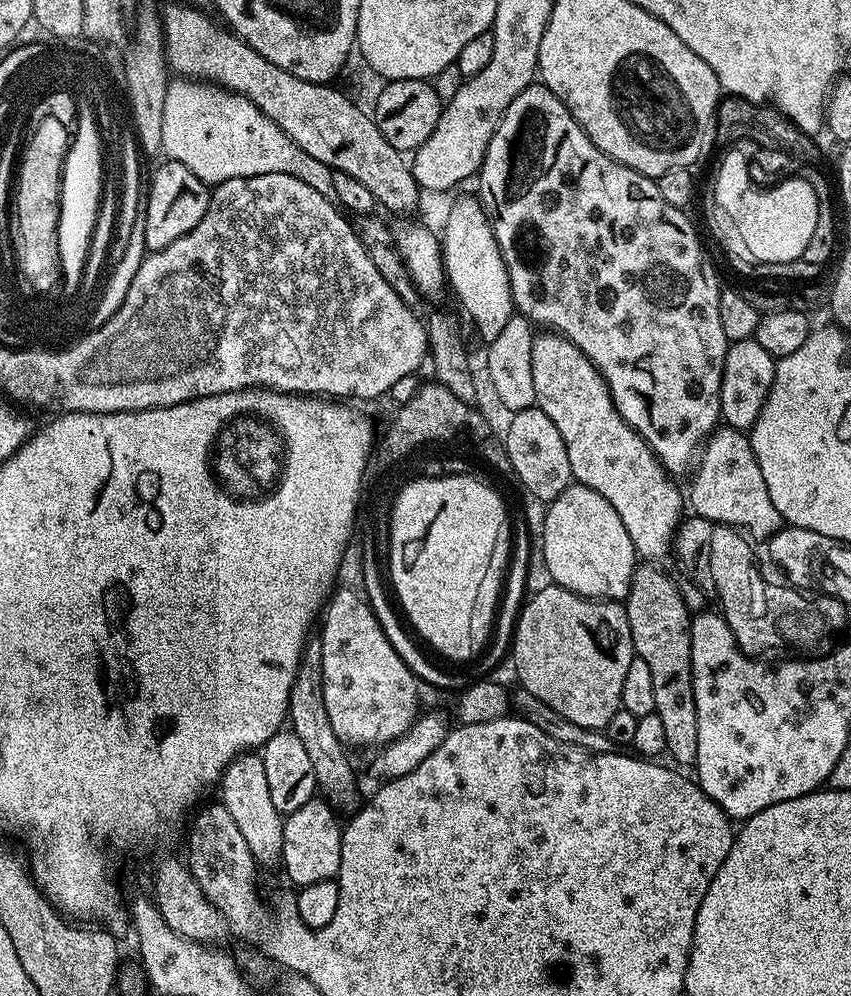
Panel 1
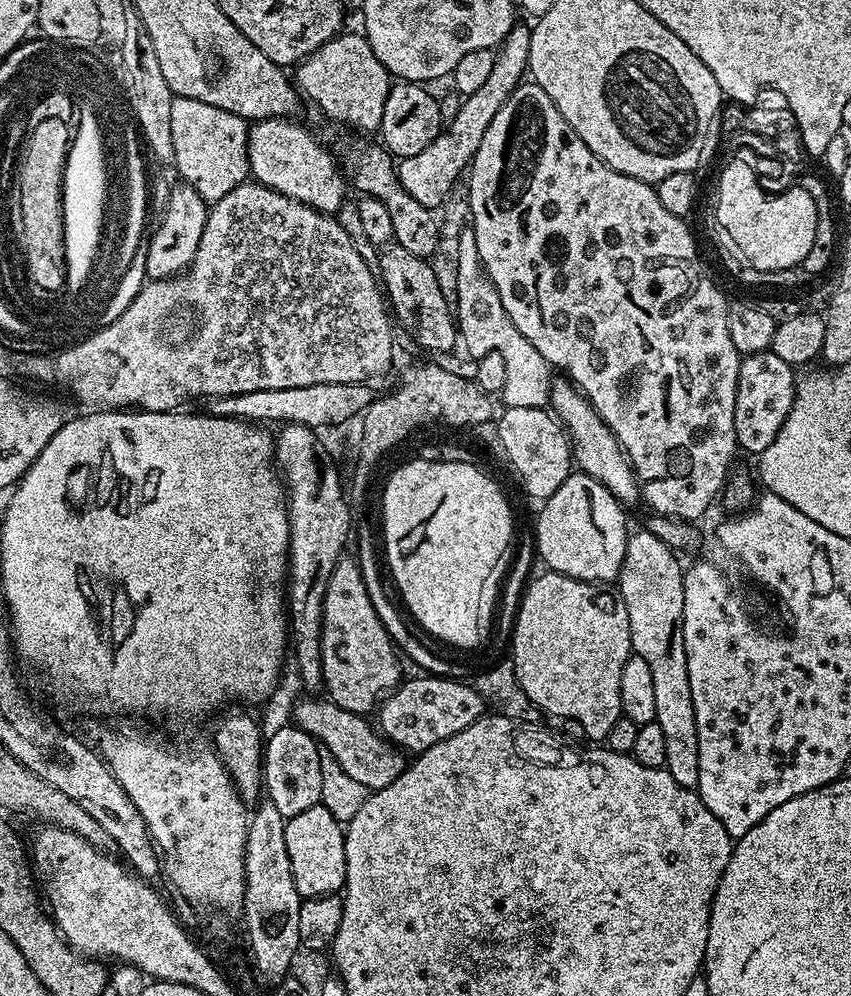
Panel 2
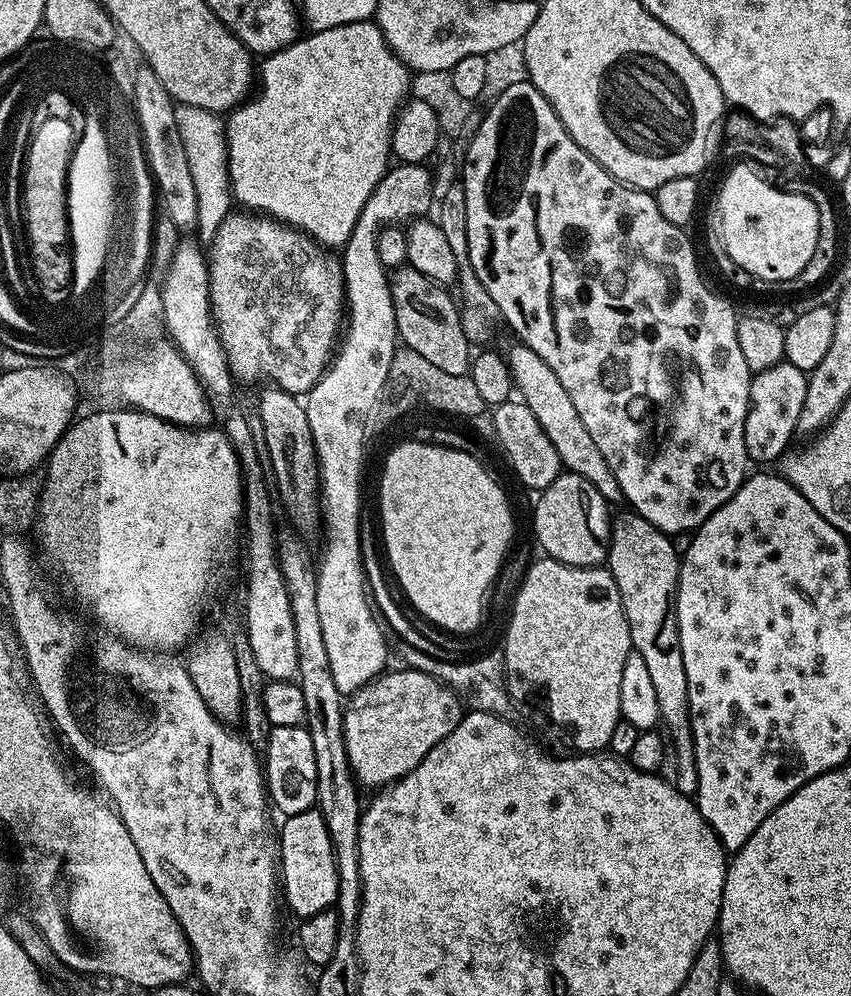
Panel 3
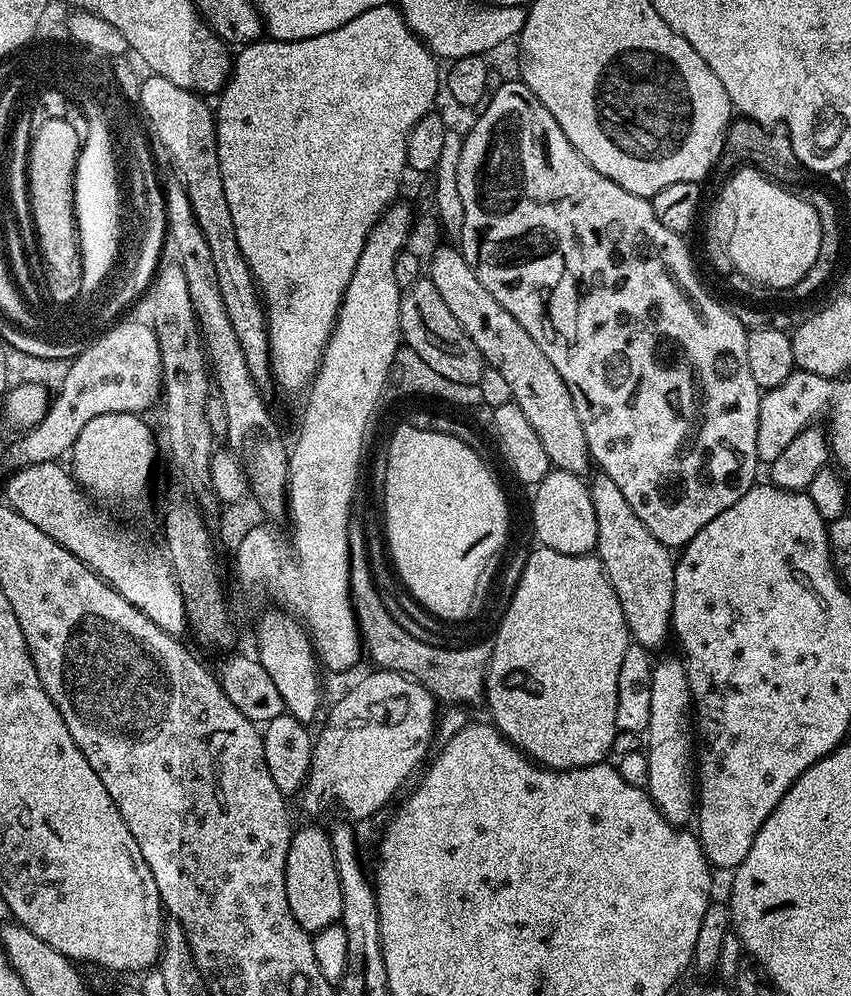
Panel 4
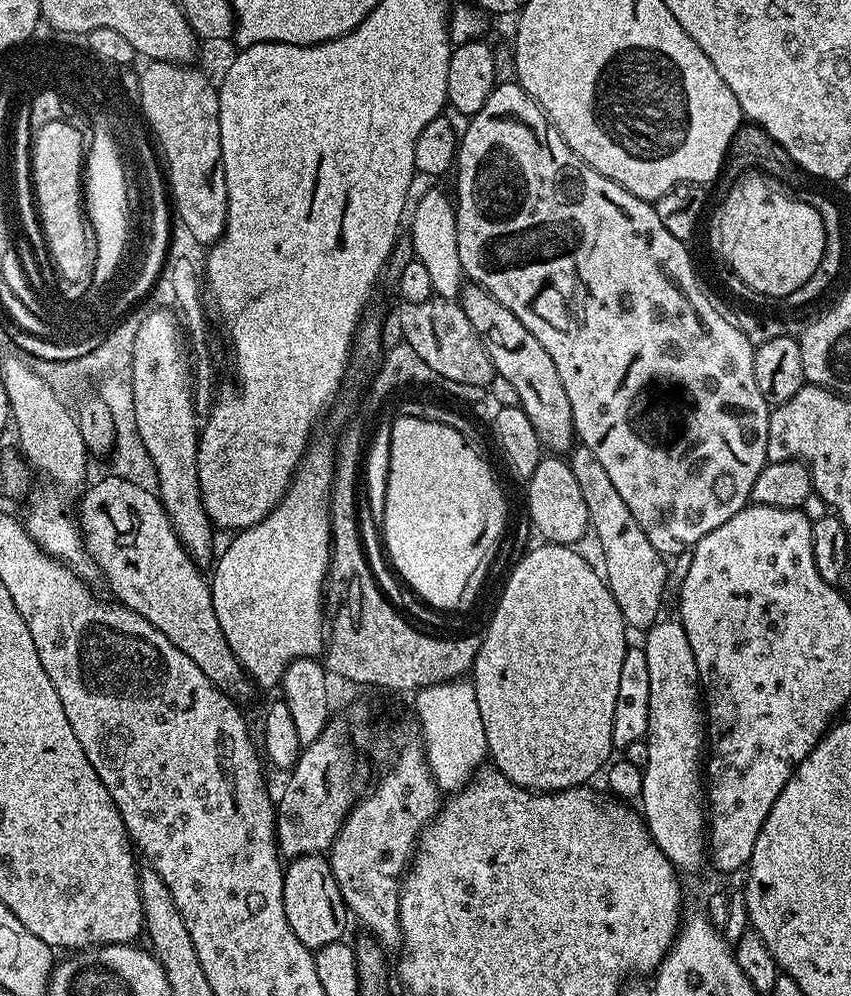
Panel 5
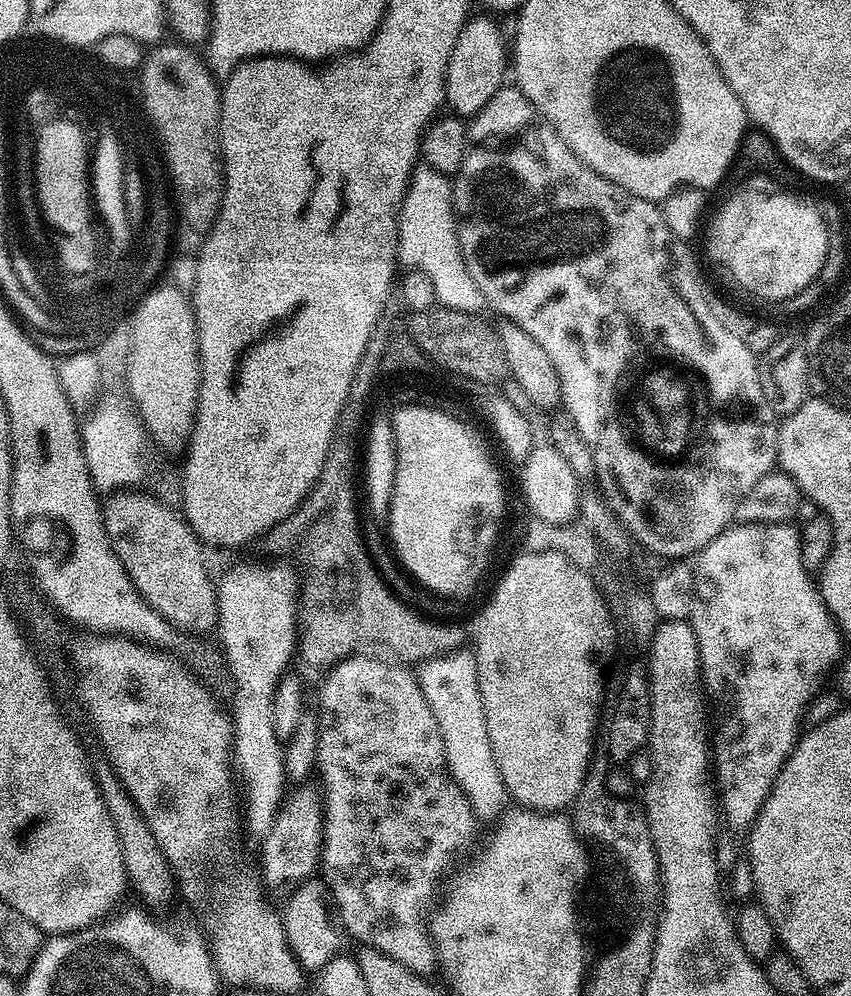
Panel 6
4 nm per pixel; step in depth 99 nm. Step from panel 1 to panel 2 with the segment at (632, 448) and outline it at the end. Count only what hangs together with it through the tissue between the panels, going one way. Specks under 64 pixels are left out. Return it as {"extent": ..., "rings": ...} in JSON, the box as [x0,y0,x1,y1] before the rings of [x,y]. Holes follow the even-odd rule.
{"extent":[550,378,641,506],"rings":[[[558,378],[551,381],[550,408],[557,420],[564,425],[564,431],[572,442],[572,454],[577,469],[590,478],[602,482],[610,494],[625,506],[631,506],[635,500],[641,499],[640,489],[636,478],[636,471],[624,453],[624,447],[620,444],[617,433],[606,426],[606,422],[594,410],[592,403],[587,400],[584,393],[567,378]]]}

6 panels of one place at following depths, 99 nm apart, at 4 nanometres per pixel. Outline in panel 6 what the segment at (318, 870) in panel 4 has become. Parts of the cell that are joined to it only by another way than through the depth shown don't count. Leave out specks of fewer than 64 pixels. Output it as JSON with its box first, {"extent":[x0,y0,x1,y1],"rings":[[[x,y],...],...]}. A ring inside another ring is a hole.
{"extent":[283,879,342,974],"rings":[[[323,879],[307,880],[298,886],[298,890],[292,892],[283,908],[284,929],[294,958],[304,968],[305,973],[319,974],[326,962],[330,962],[330,958],[334,958],[341,951],[342,925],[338,919],[332,891]]]}

